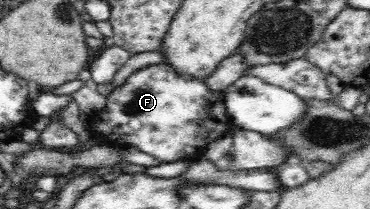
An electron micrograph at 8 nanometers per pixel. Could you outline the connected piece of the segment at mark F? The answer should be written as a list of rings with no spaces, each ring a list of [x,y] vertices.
[[[166,63],[147,66],[136,70],[124,81],[122,86],[116,86],[106,95],[106,106],[100,111],[94,111],[88,116],[87,128],[90,138],[98,145],[110,145],[121,148],[136,147],[140,152],[154,156],[160,162],[171,163],[180,160],[193,159],[200,155],[204,146],[217,138],[229,135],[232,127],[231,119],[224,105],[224,92],[212,91],[206,87],[202,79],[186,79],[176,75],[176,71]]]

